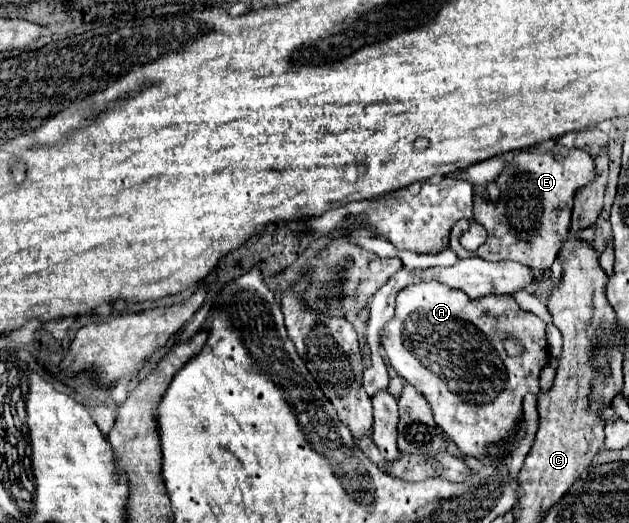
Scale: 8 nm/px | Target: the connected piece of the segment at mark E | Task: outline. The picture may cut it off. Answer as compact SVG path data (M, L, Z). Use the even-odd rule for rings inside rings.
M555 144L551 152L517 150L515 158L505 164L501 176L495 180L501 198L497 204L485 202L475 196L473 218L487 230L487 240L475 252L461 246L459 238L467 231L469 222L456 222L450 233L449 247L459 258L485 258L485 260L515 260L533 270L547 270L555 262L561 244L561 220L571 218L575 192L595 180L595 160L583 150L569 150ZM557 248L557 250L553 250Z

